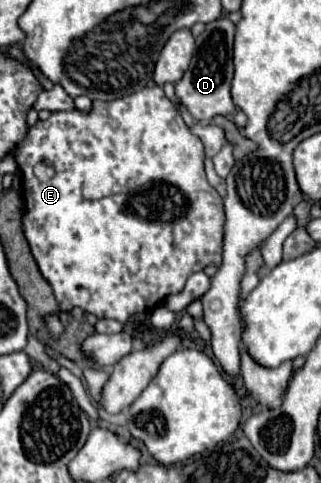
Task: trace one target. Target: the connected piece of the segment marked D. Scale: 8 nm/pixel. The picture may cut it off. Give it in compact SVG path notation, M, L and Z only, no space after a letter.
M217 18L205 26L205 32L197 38L195 56L183 74L183 78L175 84L175 94L181 104L189 110L189 114L199 122L209 122L213 116L227 116L235 110L231 100L231 78L233 78L233 34L235 24L229 18Z

